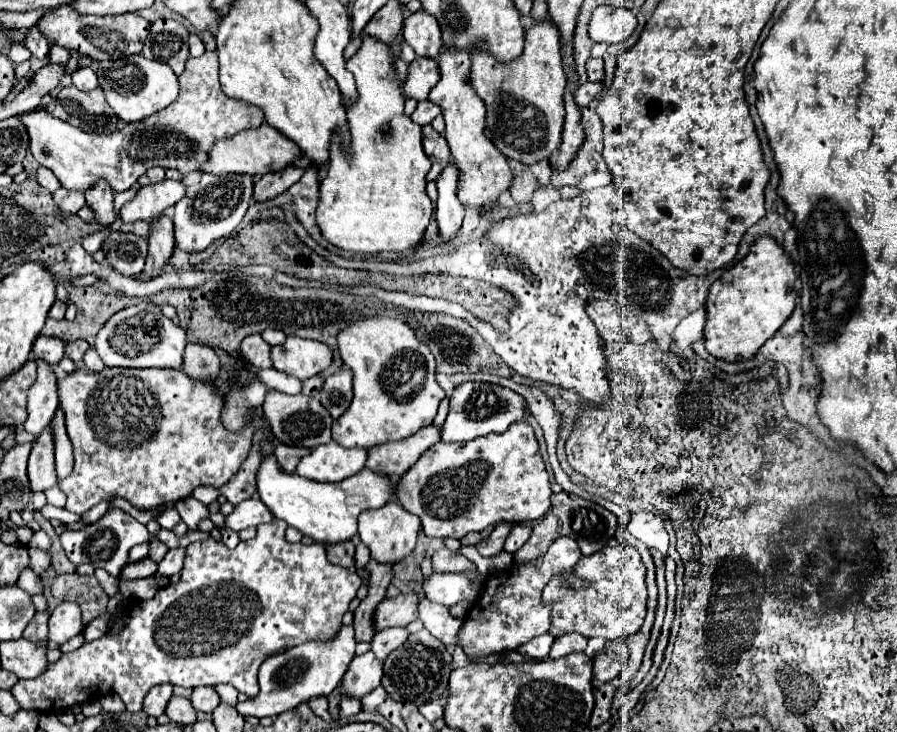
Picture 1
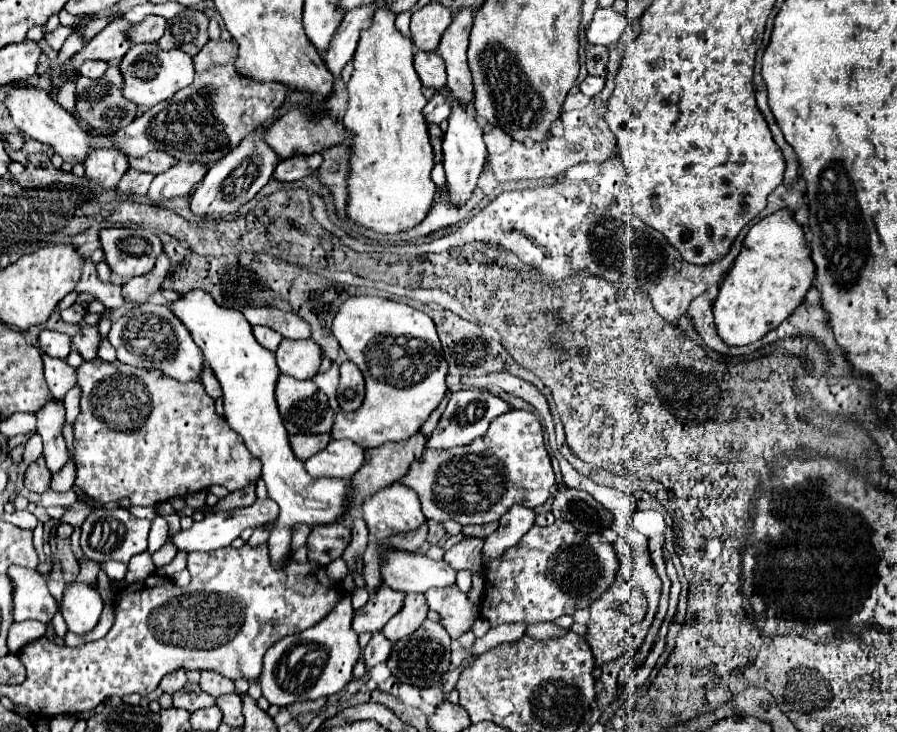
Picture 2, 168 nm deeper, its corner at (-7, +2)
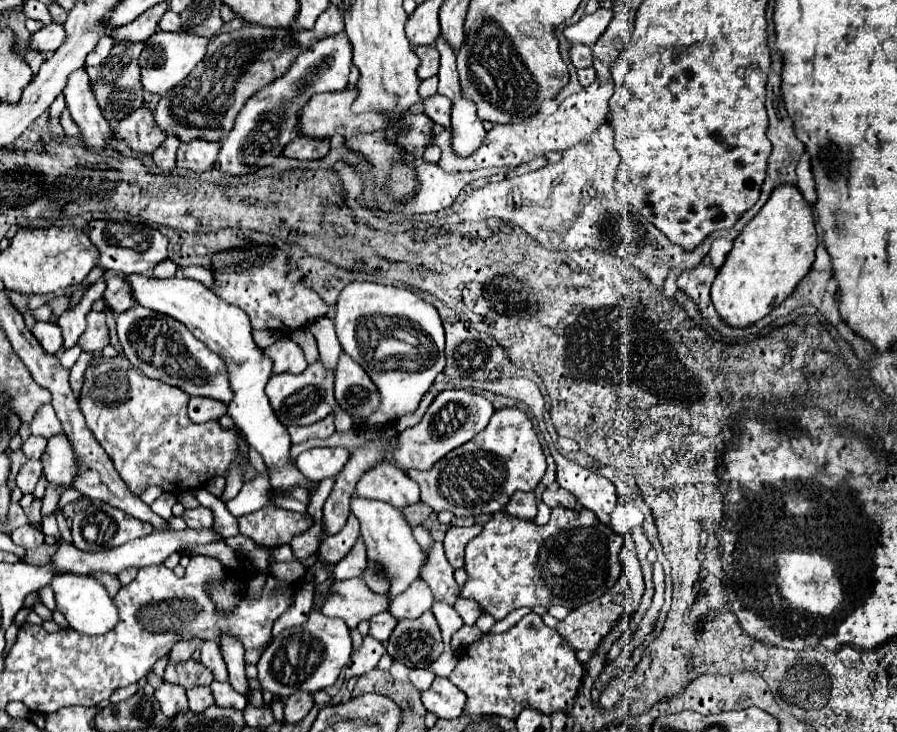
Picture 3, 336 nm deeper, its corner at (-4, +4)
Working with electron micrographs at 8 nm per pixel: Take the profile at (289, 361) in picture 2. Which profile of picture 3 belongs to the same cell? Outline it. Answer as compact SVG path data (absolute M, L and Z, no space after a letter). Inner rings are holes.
M289 337L279 339L271 347L263 349L267 357L273 359L273 373L303 373L307 369L303 351L297 343L293 343Z

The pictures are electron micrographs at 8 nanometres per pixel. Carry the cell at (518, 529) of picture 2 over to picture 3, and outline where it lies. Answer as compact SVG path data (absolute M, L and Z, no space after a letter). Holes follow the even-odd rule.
M517 491L509 505L505 507L505 515L515 517L515 519L523 519L523 521L533 521L537 515L537 499L533 493L525 493L525 491Z

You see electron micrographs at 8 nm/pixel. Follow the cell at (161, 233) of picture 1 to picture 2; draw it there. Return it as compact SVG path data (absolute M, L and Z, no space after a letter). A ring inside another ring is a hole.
M162 253L160 259L156 261L156 267L148 275L140 275L136 279L124 281L122 297L132 305L146 303L150 299L150 295L162 287L162 281L164 281L164 275L168 273L168 269L170 269L170 261L168 261L166 253Z

